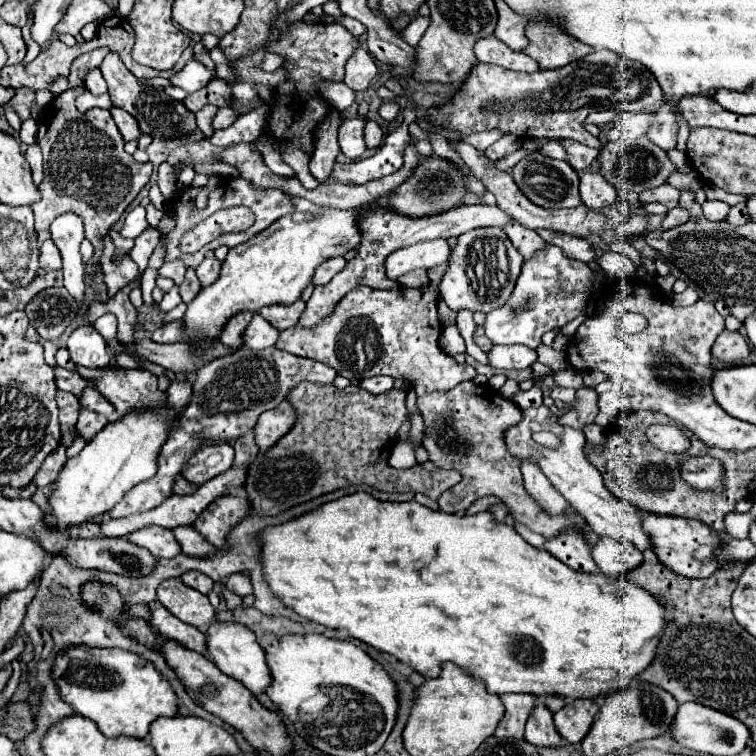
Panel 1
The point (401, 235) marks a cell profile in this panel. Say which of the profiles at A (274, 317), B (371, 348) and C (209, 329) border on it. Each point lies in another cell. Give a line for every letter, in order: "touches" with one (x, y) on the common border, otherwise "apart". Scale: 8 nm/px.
A: touches (301, 313)
B: touches (342, 298)
C: touches (360, 228)

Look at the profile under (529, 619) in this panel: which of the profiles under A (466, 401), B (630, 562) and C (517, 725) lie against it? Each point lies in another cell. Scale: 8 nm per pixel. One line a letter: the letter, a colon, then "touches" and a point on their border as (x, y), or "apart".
A: touches (446, 512)
B: touches (611, 576)
C: touches (517, 692)

